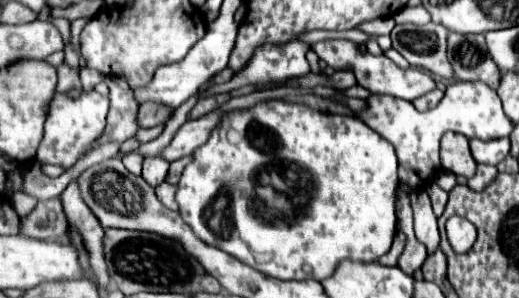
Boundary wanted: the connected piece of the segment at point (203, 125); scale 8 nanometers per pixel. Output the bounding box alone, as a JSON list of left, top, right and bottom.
[162,109,226,161]

